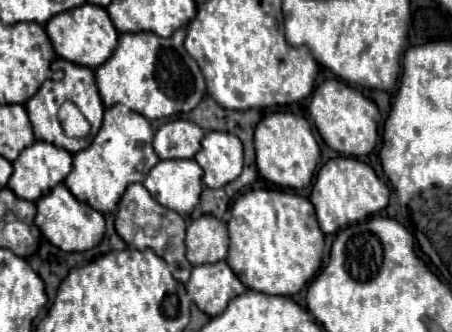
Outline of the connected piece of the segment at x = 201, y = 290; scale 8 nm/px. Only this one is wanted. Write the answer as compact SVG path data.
M225 260L193 266L185 288L197 308L209 316L221 314L231 298L247 290Z

